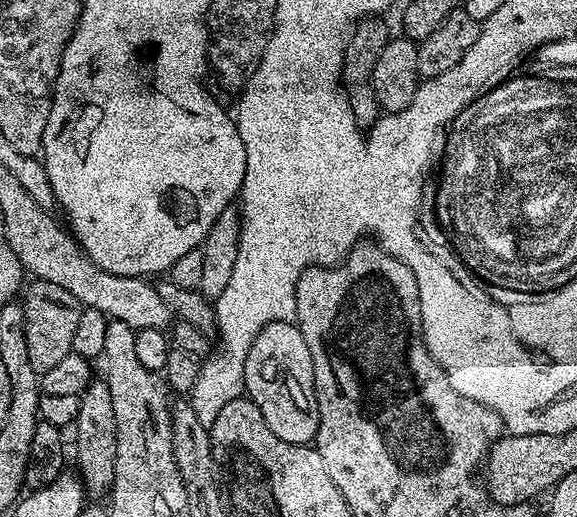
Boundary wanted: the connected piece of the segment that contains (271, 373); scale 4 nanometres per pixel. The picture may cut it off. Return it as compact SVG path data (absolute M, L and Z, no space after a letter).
M292 321L267 324L255 336L245 361L244 393L263 412L267 428L271 428L279 440L303 446L316 439L319 408L313 383L311 348L307 348L303 332Z

